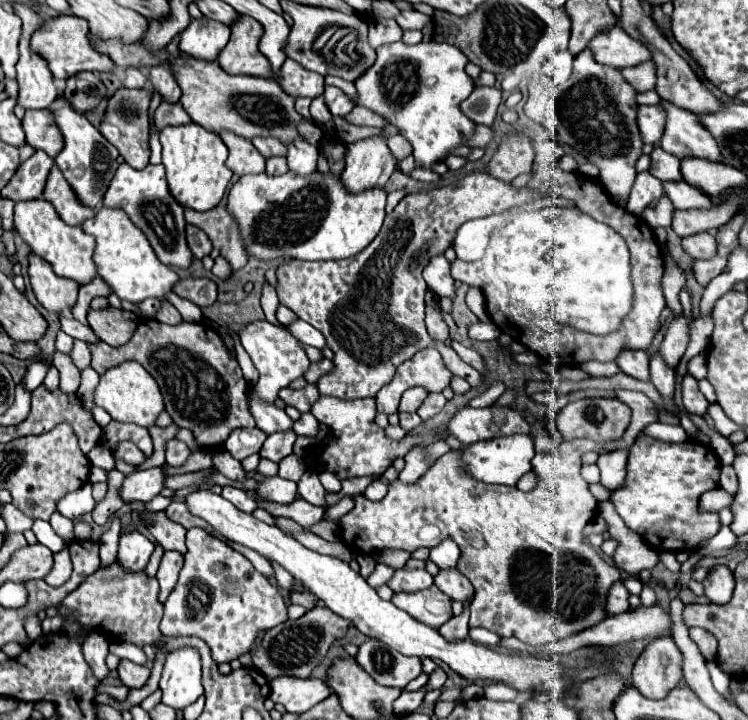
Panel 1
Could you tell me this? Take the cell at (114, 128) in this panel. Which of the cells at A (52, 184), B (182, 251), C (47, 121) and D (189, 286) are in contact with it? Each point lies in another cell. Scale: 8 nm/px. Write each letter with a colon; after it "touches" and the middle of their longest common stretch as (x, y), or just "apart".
A: apart
B: touches (134, 167)
C: apart
D: apart

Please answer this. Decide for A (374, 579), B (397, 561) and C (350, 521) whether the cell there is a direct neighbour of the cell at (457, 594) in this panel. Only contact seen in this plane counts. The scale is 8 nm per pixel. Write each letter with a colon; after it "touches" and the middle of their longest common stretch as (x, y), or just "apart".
A: apart
B: apart
C: touches (467, 579)

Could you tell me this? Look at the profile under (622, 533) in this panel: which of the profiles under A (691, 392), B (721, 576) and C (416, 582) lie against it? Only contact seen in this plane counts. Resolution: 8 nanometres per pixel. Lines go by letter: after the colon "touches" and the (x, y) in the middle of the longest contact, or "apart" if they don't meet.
A: apart
B: apart
C: apart

